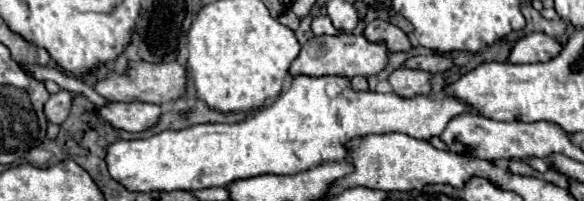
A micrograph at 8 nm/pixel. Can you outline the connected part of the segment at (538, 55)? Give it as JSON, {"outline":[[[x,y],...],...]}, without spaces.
{"outline":[[[530,33],[512,45],[508,61],[510,63],[542,63],[556,57],[560,49],[562,47],[552,37],[544,33]]]}

